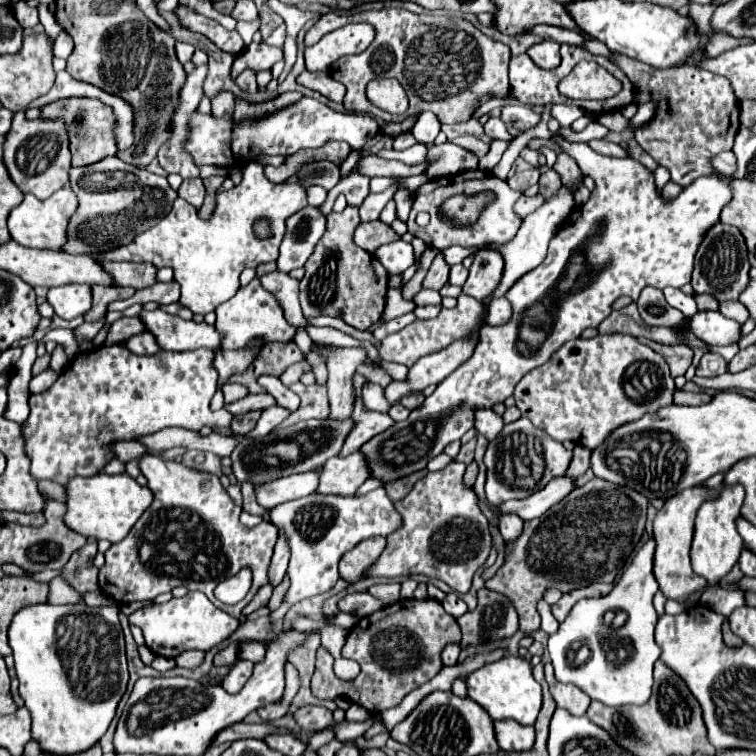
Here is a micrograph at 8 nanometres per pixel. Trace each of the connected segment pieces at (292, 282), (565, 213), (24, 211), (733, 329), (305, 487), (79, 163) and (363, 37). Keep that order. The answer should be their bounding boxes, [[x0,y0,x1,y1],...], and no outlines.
[[261,271,311,355],[485,187,575,315],[9,187,77,249],[693,311,741,347],[255,471,319,509],[41,97,117,167],[305,23,375,71]]

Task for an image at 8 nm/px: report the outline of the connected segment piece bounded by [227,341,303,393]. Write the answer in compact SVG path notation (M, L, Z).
M293 341L281 345L281 343L269 343L269 347L263 347L257 355L257 359L247 367L243 373L235 373L227 379L227 383L243 383L255 393L255 379L257 375L281 375L289 365L303 361L303 353L295 347Z

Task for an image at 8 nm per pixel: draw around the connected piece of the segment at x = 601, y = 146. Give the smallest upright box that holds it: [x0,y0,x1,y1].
[589,139,629,157]

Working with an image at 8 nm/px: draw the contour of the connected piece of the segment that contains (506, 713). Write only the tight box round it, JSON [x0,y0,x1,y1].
[467,655,541,725]

